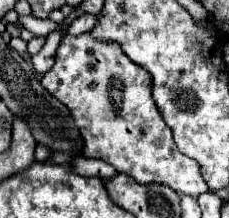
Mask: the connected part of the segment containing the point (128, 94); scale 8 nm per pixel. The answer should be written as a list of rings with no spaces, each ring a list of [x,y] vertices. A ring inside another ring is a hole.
[[[84,32],[80,36],[66,36],[56,52],[56,62],[48,70],[48,74],[42,76],[42,86],[56,96],[62,104],[66,104],[72,110],[72,116],[76,118],[76,124],[80,128],[80,134],[84,138],[84,156],[86,158],[100,158],[108,164],[112,164],[118,172],[130,174],[140,184],[164,184],[176,190],[178,194],[190,194],[200,196],[206,192],[206,182],[202,178],[198,162],[184,156],[174,138],[170,128],[164,124],[154,100],[152,100],[152,78],[150,74],[136,66],[114,42],[102,42],[96,40],[90,32]]]

